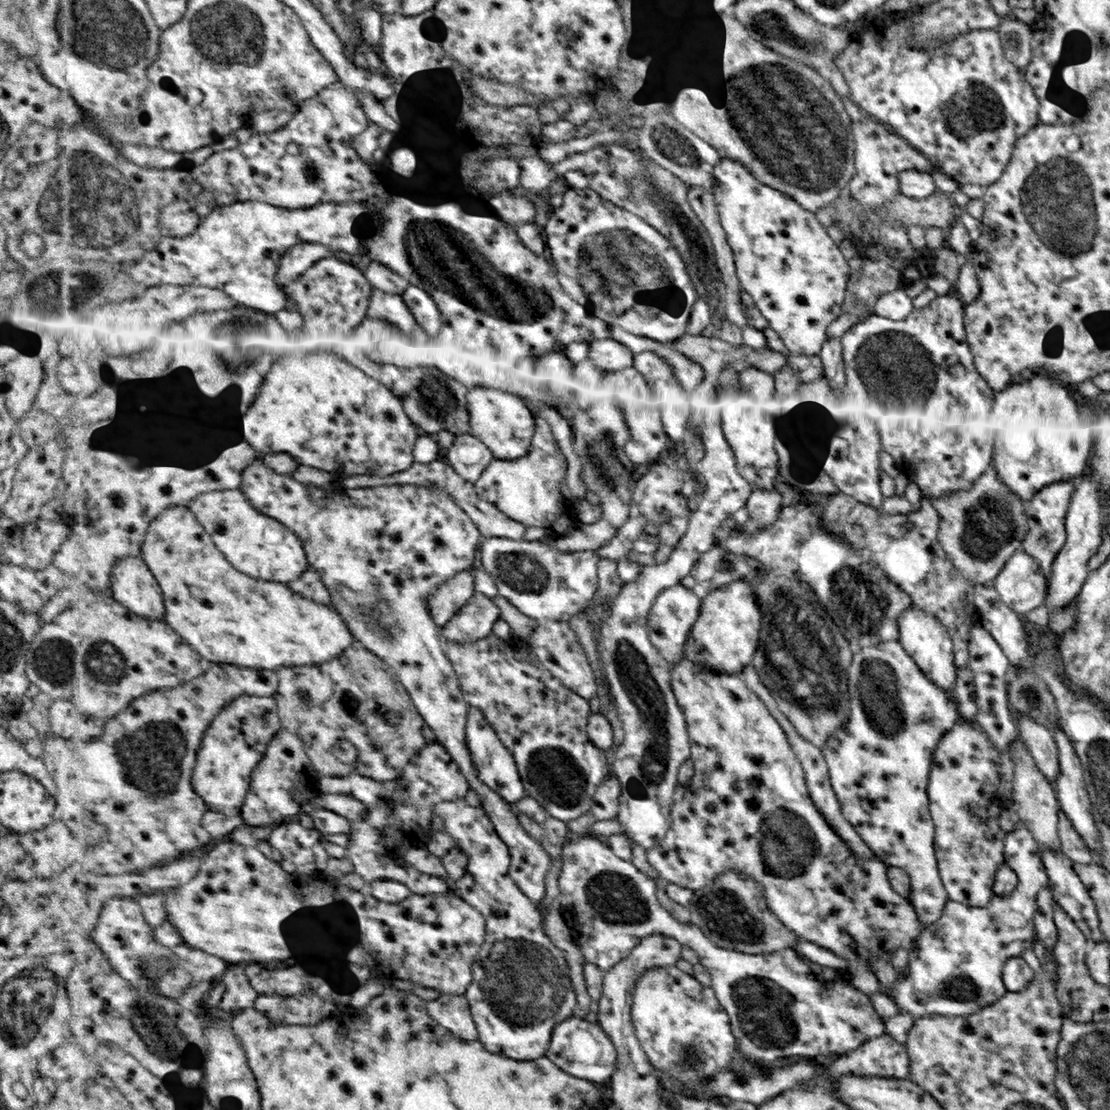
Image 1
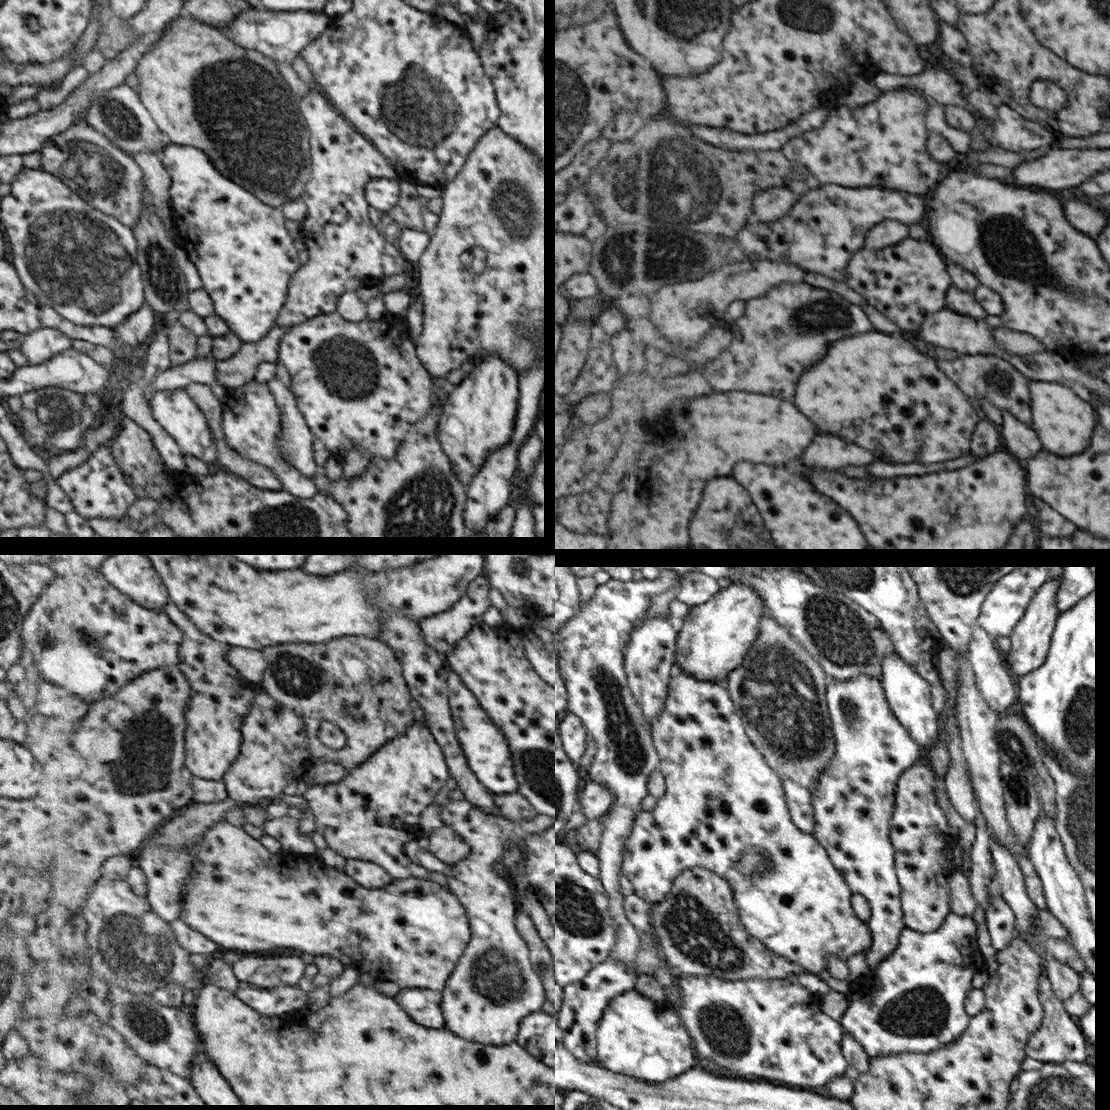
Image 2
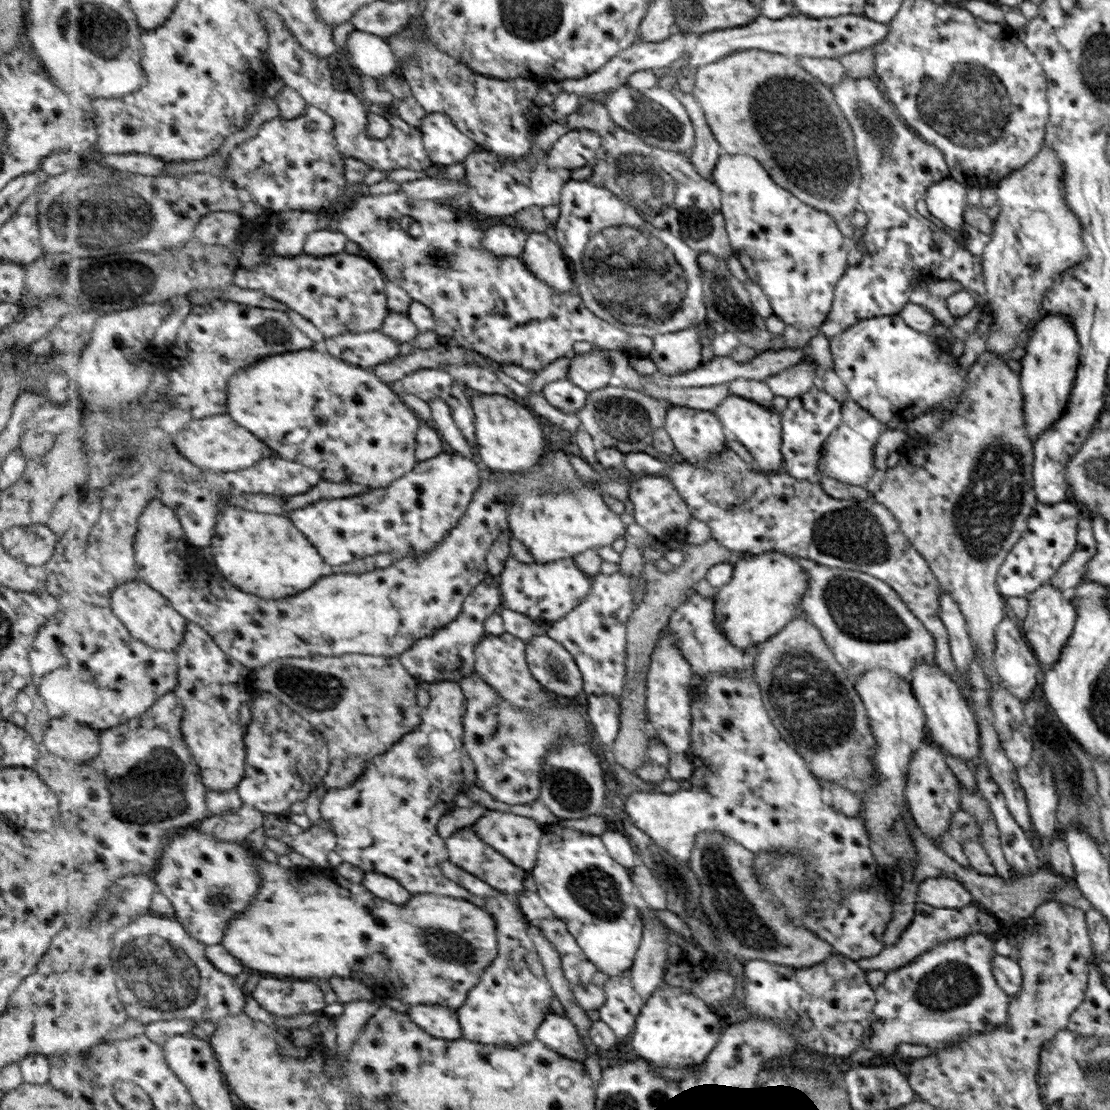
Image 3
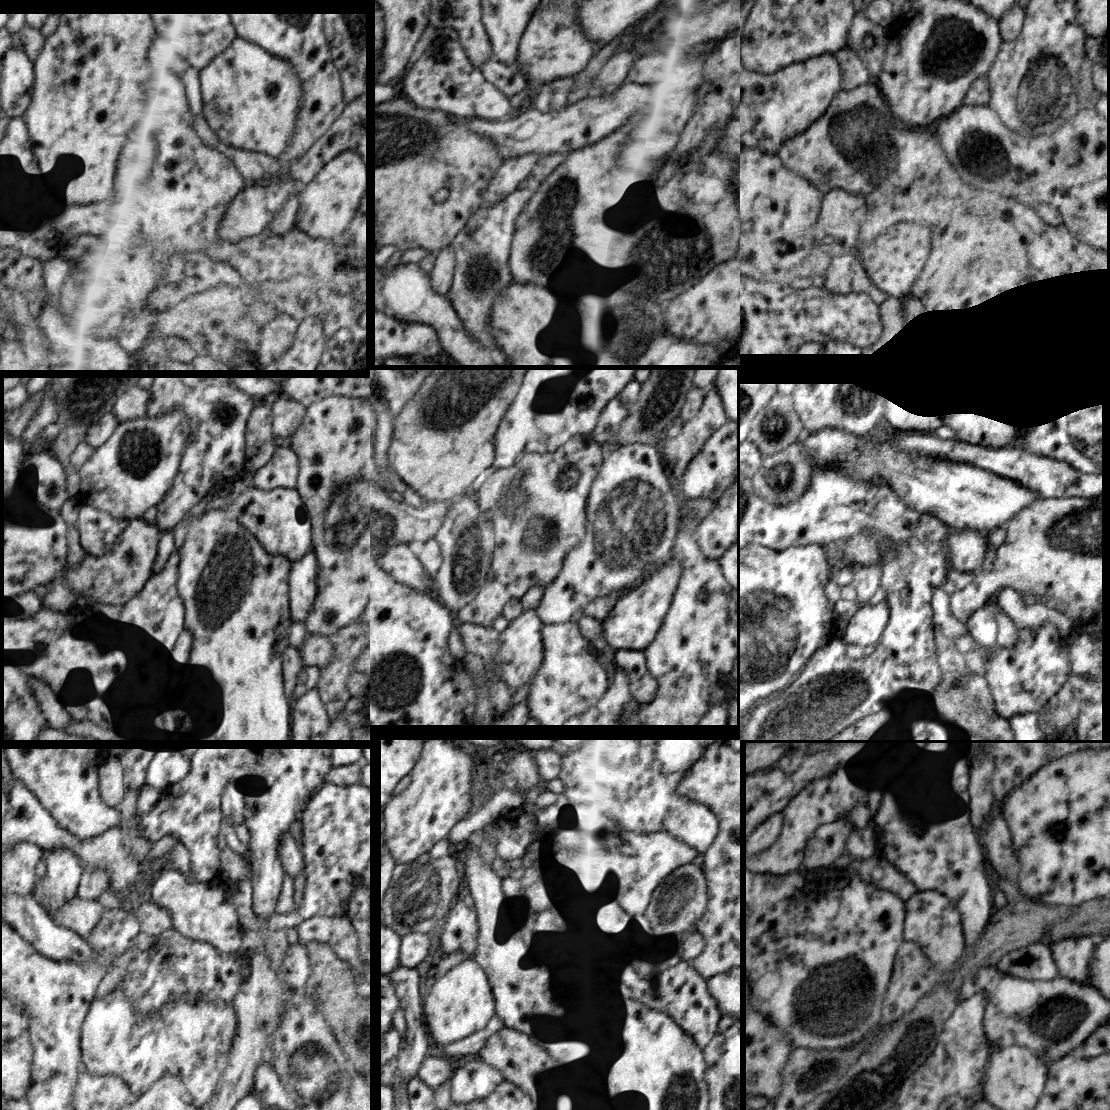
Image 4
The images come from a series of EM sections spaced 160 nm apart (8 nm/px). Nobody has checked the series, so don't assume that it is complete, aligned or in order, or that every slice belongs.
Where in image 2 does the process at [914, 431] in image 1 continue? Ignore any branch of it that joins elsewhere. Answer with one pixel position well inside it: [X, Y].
[358, 385]

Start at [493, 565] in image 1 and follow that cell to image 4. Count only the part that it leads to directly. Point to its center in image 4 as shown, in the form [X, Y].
[607, 925]

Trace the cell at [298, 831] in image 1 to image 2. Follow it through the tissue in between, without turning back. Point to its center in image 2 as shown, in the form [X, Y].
[286, 830]

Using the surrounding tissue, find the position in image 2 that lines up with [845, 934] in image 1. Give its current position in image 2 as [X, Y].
[806, 957]

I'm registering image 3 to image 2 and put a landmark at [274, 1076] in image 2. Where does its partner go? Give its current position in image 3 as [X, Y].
[298, 1093]

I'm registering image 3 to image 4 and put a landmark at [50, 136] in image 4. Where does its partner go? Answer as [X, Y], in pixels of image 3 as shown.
[288, 369]

